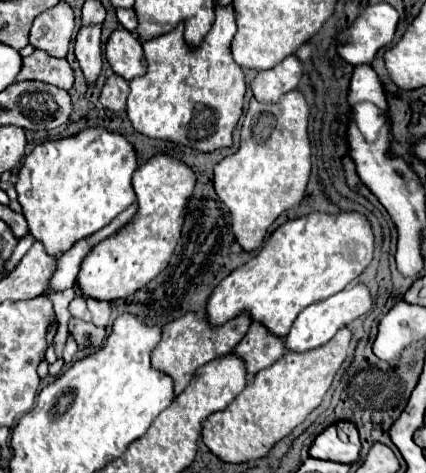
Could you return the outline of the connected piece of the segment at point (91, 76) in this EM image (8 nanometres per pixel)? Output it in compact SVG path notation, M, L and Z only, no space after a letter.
M102 24L82 26L76 36L76 58L88 84L94 84L102 70Z

